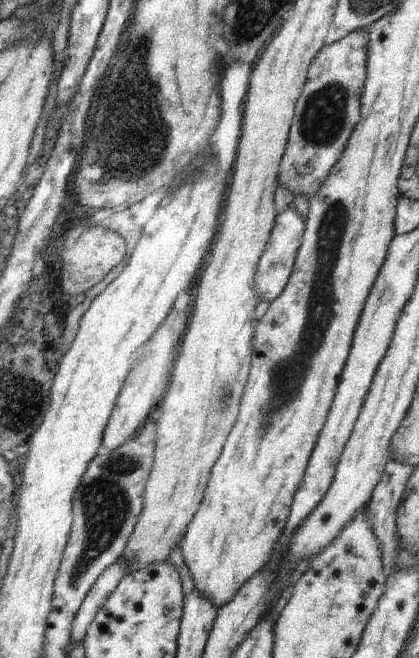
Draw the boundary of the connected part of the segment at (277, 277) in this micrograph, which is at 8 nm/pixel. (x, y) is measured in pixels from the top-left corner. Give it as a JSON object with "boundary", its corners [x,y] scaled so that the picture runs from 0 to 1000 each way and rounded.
{"boundary":[[[702,315],[680,319],[675,325],[666,324],[659,331],[659,345],[652,347],[647,368],[613,404],[613,444],[621,445],[621,456],[649,460],[675,447],[706,407],[706,392],[726,369],[728,350],[730,336],[718,331],[718,325]]]}

